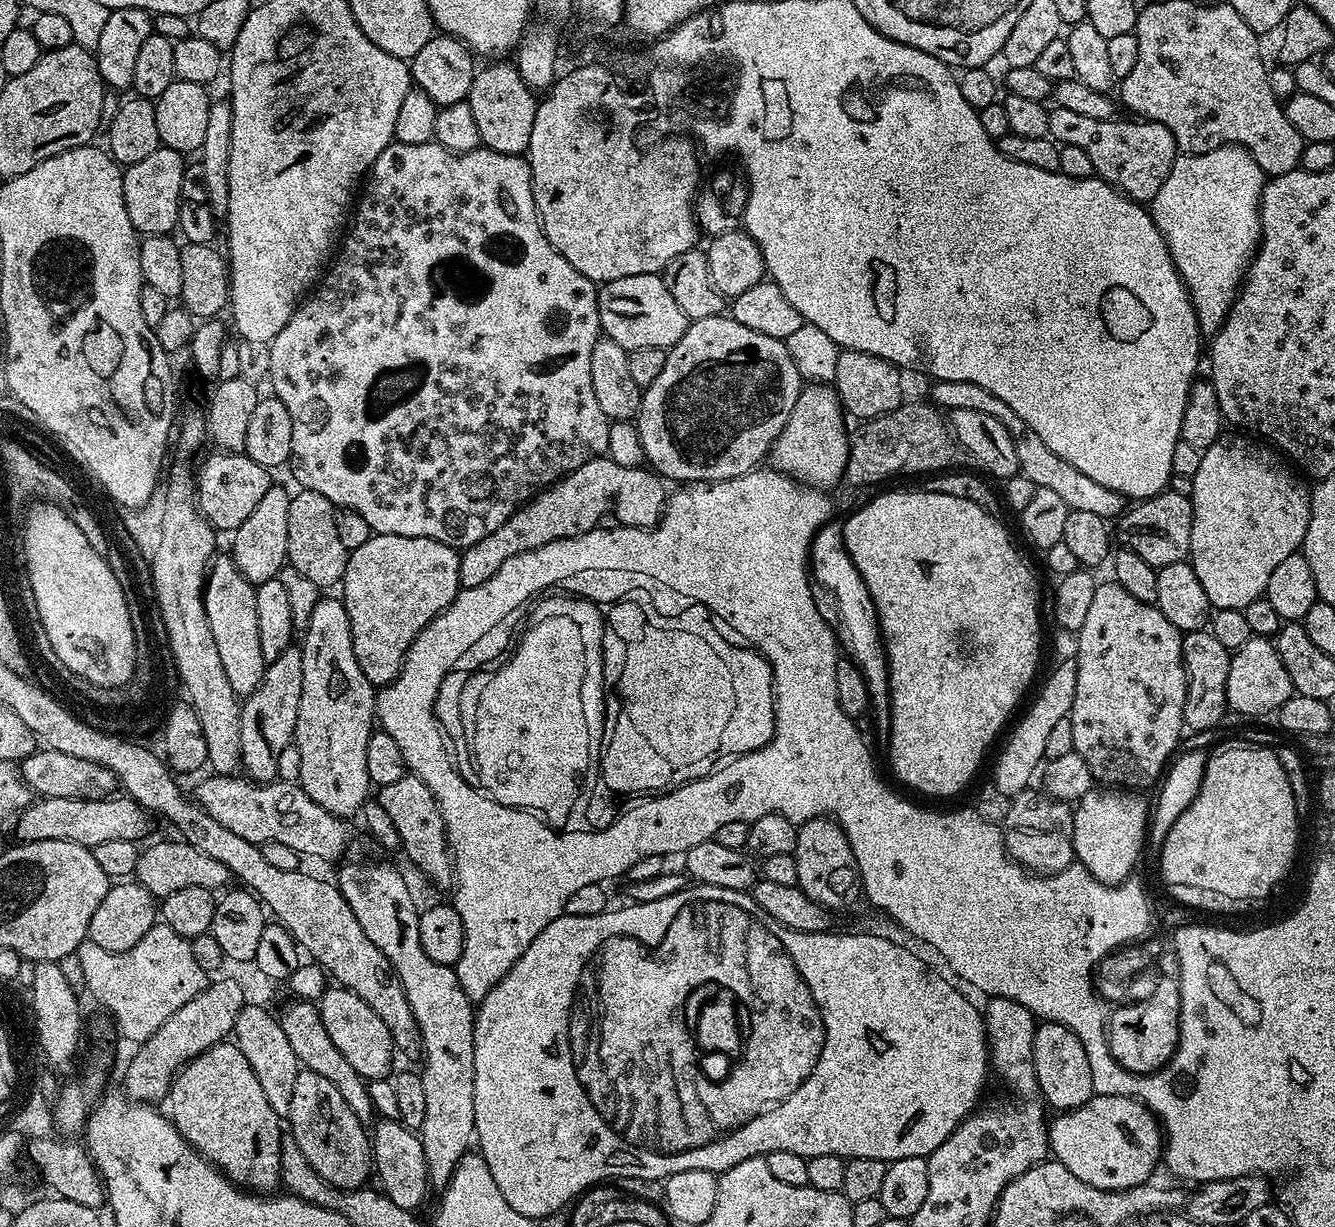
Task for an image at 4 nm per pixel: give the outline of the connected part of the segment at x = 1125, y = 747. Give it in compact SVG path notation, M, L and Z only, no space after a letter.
M1109 582L1097 587L1090 601L1090 611L1086 613L1086 622L1082 622L1075 640L1078 686L1074 686L1070 713L1074 726L1073 752L1086 762L1093 781L1101 785L1119 786L1125 790L1145 790L1152 783L1155 785L1177 751L1180 732L1185 731L1188 675L1182 658L1183 635L1155 604L1138 602L1138 598L1126 594L1120 584Z

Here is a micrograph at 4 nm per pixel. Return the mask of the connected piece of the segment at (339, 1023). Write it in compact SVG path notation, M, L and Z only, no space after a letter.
M339 986L329 987L318 1000L318 1007L322 1026L326 1026L326 1034L330 1034L342 1058L346 1058L346 1062L350 1062L350 1066L354 1066L365 1081L385 1079L392 1068L394 1053L392 1035L386 1022L382 1022L382 1018L378 1018L378 1014L374 1014L374 1010L370 1010L356 992Z

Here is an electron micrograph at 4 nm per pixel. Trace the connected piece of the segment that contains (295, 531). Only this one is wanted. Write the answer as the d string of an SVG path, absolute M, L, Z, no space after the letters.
M297 491L290 502L290 534L288 535L288 564L302 578L310 578L314 586L327 590L341 583L348 561L349 545L344 545L336 525L337 509L322 494Z

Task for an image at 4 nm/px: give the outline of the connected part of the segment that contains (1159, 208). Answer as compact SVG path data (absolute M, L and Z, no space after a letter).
M1229 146L1197 156L1177 155L1166 182L1162 182L1162 190L1158 190L1156 197L1150 201L1152 221L1163 234L1170 258L1188 288L1188 297L1196 311L1201 333L1215 333L1224 323L1244 282L1248 265L1256 255L1260 243L1260 195L1265 183L1264 171L1258 162L1254 162L1252 155L1239 146Z

